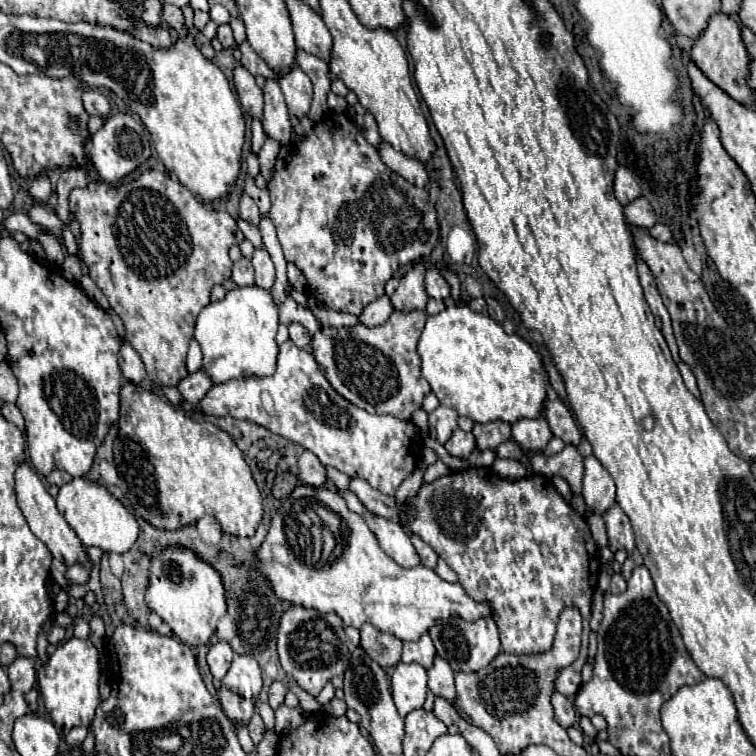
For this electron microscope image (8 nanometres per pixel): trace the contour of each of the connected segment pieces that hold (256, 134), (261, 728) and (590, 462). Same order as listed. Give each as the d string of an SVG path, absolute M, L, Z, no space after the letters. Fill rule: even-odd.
M253 118L251 130L251 150L257 154L264 145L266 139L266 134L263 130L262 123L259 119Z
M258 712L252 716L252 720L250 720L250 724L248 724L248 730L250 730L252 742L254 742L254 744L258 744L258 742L262 740L264 732L266 732L266 726L264 726L264 722L262 722L262 718L260 718L260 714L258 714Z
M588 456L584 460L584 468L584 500L594 514L604 514L614 504L614 480L594 456Z

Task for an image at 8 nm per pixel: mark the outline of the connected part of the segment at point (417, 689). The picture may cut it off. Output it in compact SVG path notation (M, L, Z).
M398 662L392 674L392 696L400 716L406 716L408 712L422 708L426 692L428 692L426 668L414 662L412 664Z

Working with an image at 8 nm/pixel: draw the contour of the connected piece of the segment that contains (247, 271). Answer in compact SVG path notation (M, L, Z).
M240 258L238 262L234 262L232 280L234 280L238 286L254 284L254 268L252 268L252 264L250 264L248 258Z

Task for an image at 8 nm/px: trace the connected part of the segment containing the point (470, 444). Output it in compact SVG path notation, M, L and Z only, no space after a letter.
M454 430L452 438L446 442L446 450L456 456L456 458L468 458L472 454L472 450L476 448L474 444L474 434L472 432L464 432L464 430Z

